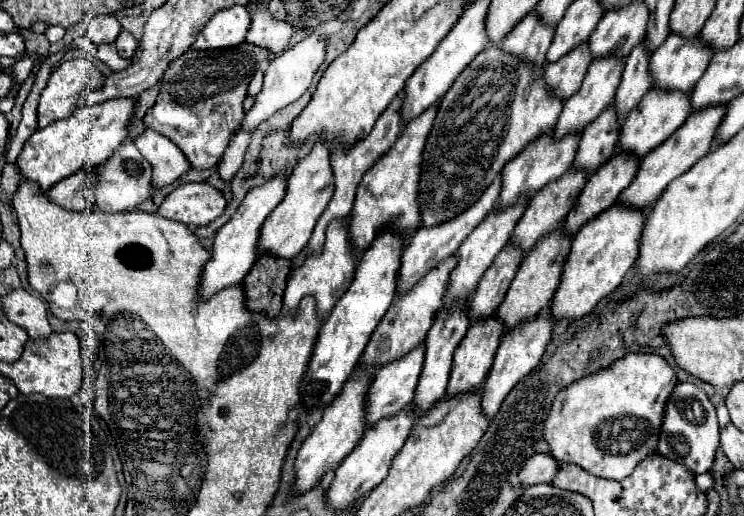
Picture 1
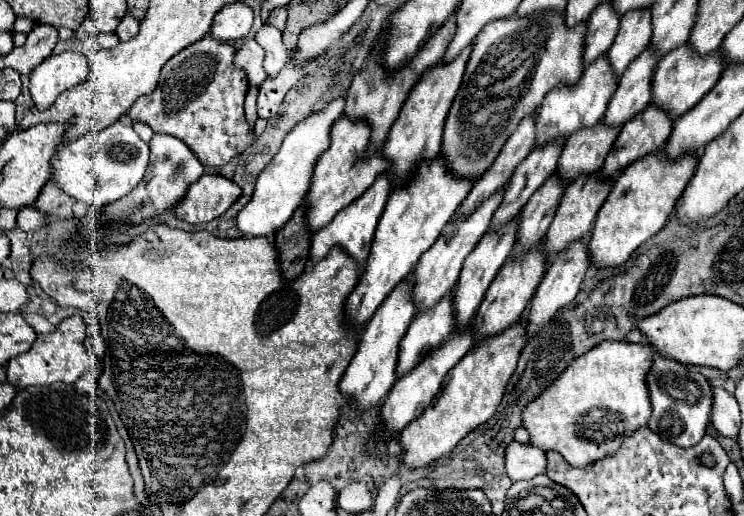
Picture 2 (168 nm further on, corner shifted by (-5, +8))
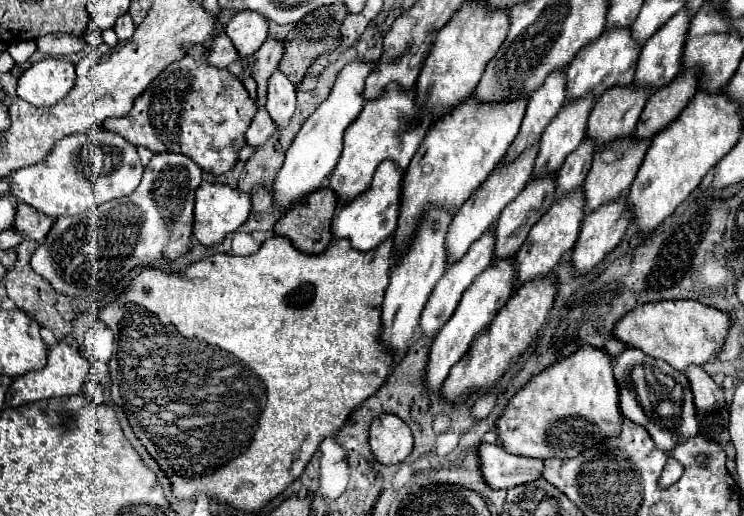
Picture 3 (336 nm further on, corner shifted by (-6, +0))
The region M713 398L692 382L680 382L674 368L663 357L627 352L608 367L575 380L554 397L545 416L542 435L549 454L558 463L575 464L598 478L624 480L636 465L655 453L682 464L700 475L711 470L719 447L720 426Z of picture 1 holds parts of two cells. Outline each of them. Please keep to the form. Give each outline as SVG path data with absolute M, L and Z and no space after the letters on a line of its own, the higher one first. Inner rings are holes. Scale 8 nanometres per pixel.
M627 352L610 366L573 381L554 397L544 419L542 435L548 444L550 456L558 463L575 464L598 478L624 480L642 460L658 453L664 408L677 382L676 372L669 362L655 353L644 352Z
M677 382L664 408L663 427L660 429L658 453L682 464L700 475L711 470L719 447L720 426L716 418L713 398L692 382Z

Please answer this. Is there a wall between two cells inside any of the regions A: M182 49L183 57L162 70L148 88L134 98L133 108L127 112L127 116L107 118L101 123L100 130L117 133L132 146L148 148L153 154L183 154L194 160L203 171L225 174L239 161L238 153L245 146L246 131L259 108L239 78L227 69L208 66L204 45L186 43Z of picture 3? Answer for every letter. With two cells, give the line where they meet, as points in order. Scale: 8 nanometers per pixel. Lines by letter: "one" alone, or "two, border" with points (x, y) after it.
A: one

